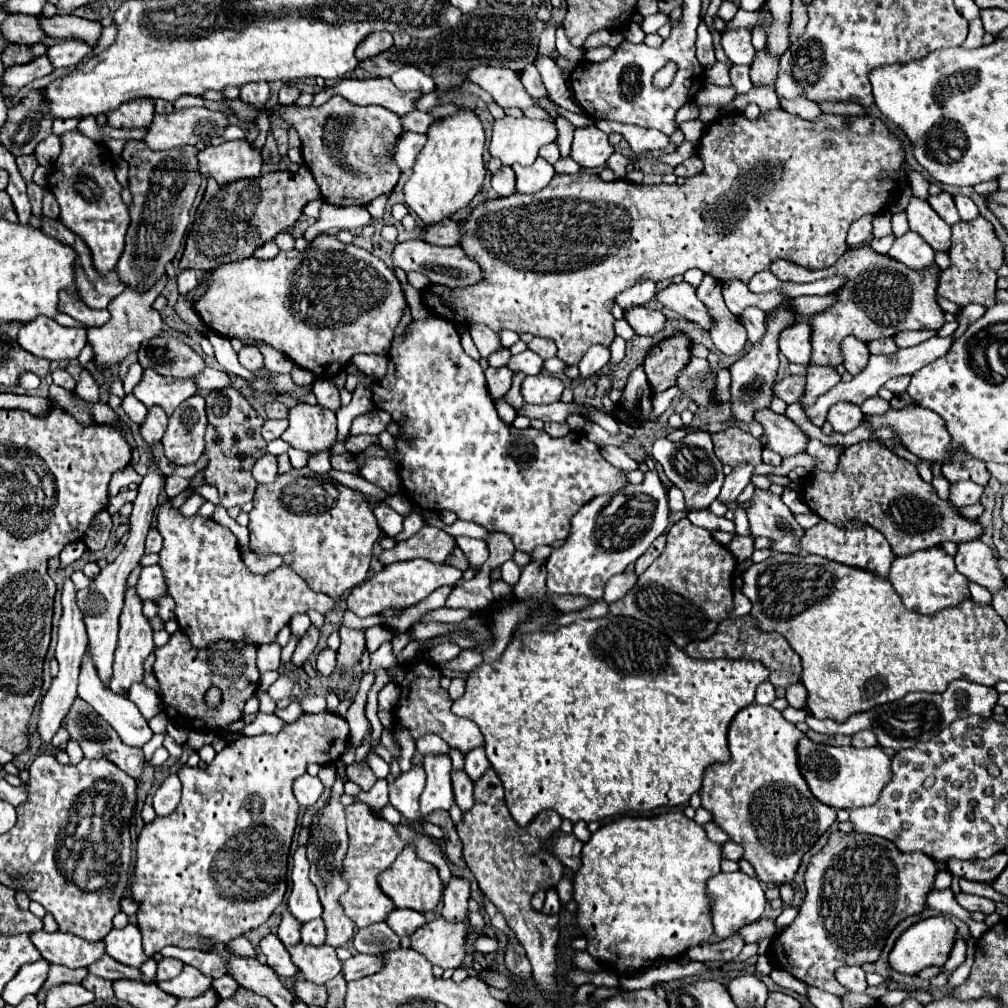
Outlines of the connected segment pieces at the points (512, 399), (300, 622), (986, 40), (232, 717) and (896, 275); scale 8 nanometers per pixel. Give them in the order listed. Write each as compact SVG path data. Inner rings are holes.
M515 373L513 375L513 383L511 383L511 389L505 393L505 401L511 405L511 407L515 407L515 409L519 409L521 405L523 405L523 399L519 397L519 389L521 389L521 377L525 377L525 373Z
M299 613L299 615L297 615L289 625L291 625L291 633L299 639L299 637L301 637L309 627L311 627L311 621L309 621L309 617L307 617L305 613L303 613L303 615Z
M975 19L975 21L971 21L971 23L969 23L969 35L967 35L967 39L965 39L963 47L965 47L965 49L975 49L975 47L989 45L991 41L995 41L995 37L993 37L993 35L989 35L989 33L985 33L985 31L983 31L981 21L979 21L979 19Z
M179 629L171 635L169 643L155 649L155 677L159 681L163 709L169 721L185 729L223 729L231 721L239 721L245 701L255 695L259 685L257 645L247 641L217 641L205 649L191 645L189 637ZM211 687L221 689L221 703L209 707L205 693Z
M849 247L833 267L821 271L799 269L799 265L791 265L789 261L773 261L771 273L782 281L795 283L809 283L815 279L831 277L831 275L845 275L849 281L845 287L839 289L839 301L827 309L827 313L819 313L819 317L811 317L813 327L813 355L811 365L831 365L837 367L843 363L841 355L841 341L849 335L857 337L863 343L881 339L881 337L895 337L901 331L911 329L941 329L943 309L937 305L937 279L939 267L933 265L923 271L913 271L903 263L889 259L887 255L875 253L871 247Z

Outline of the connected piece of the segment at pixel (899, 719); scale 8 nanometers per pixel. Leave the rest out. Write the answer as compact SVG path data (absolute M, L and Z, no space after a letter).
M957 679L947 687L945 693L909 693L899 701L879 705L867 713L857 713L855 717L849 717L847 723L837 723L831 719L819 721L811 715L805 719L805 723L809 725L809 729L813 729L817 733L825 733L825 735L837 735L837 733L855 735L859 731L869 729L877 735L881 747L899 751L899 749L907 749L919 741L929 741L931 737L941 733L947 725L951 725L951 721L955 721L959 717L969 717L969 715L991 717L995 705L997 705L997 697L999 697L999 693L993 687L975 685L971 681Z

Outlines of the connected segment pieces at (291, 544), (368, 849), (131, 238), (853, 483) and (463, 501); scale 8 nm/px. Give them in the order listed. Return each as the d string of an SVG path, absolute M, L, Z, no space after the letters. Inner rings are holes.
M303 467L279 475L271 485L259 485L253 497L253 505L255 507L249 513L249 549L253 553L263 557L273 553L281 555L285 565L291 565L291 569L295 569L295 573L299 573L299 577L303 577L311 589L329 597L341 597L343 593L349 593L353 587L365 581L373 545L383 531L379 529L369 503L359 491L351 491L333 477L313 473L309 467Z
M353 803L347 807L347 831L349 831L349 851L347 851L349 889L343 895L343 909L345 909L347 917L351 917L359 929L385 921L387 915L395 909L395 905L391 905L391 899L379 889L377 875L391 867L391 863L397 859L397 855L401 853L401 849L407 843L413 843L417 847L419 857L433 863L439 869L439 877L441 877L443 887L447 887L447 883L451 881L451 871L449 871L445 857L441 855L439 845L435 845L431 837L419 835L411 825L393 827L385 819L373 817L365 803Z
M129 139L123 147L123 159L129 163L129 191L133 201L129 205L131 225L125 237L125 251L117 263L119 281L139 293L149 291L165 275L165 265L175 259L189 225L189 209L201 185L195 147L151 151L143 143Z
M861 441L847 447L835 473L817 471L807 477L801 497L813 513L839 529L851 521L861 521L881 531L897 557L939 547L945 541L975 541L983 535L983 527L977 521L961 517L949 501L937 497L935 487L919 477L913 463L899 459L879 441Z
M429 313L429 317L425 321L413 321L411 323L411 331L403 337L395 337L393 339L393 345L389 349L389 365L387 365L387 375L375 383L375 391L373 391L373 403L375 407L379 409L385 409L387 413L393 415L393 421L399 423L401 431L409 437L411 445L405 443L405 439L397 439L397 453L399 453L399 461L397 461L397 471L399 471L399 477L405 485L405 491L407 495L415 501L417 507L423 507L423 509L429 509L429 511L443 511L443 509L449 509L449 511L455 511L459 515L459 519L463 521L473 521L489 531L503 531L511 537L515 549L519 551L525 551L525 553L531 553L537 545L549 545L553 541L559 541L559 539L565 539L567 533L569 533L569 517L571 513L575 513L575 509L583 507L587 501L599 497L599 495L607 495L607 493L617 493L619 489L623 489L627 485L627 477L625 477L625 471L613 467L611 463L607 463L603 457L601 457L601 451L595 443L591 443L587 439L587 435L583 431L569 431L569 435L565 437L559 437L559 439L553 439L549 437L545 431L537 431L537 429L515 429L515 427L507 427L503 425L499 419L497 419L497 411L495 411L495 403L491 401L491 397L487 397L487 387L485 387L485 381L483 381L483 369L479 367L479 363L475 359L471 359L461 343L459 343L459 333L455 329L455 325L435 313Z

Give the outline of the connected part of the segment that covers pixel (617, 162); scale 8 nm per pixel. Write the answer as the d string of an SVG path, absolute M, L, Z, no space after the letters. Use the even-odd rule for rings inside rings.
M613 153L609 159L607 159L607 167L615 173L615 179L625 179L626 168L630 162L630 159L621 155L621 153Z

